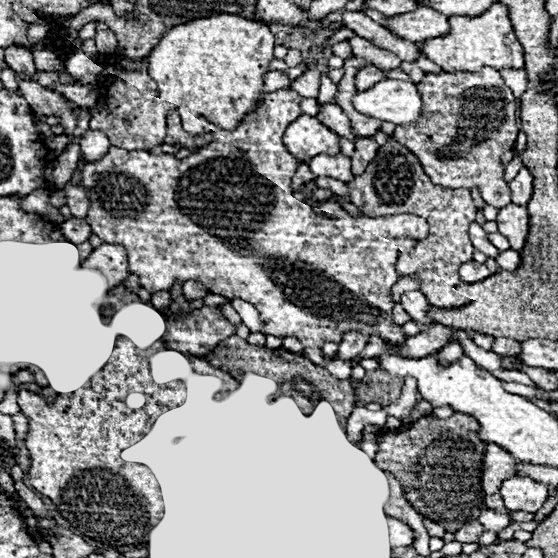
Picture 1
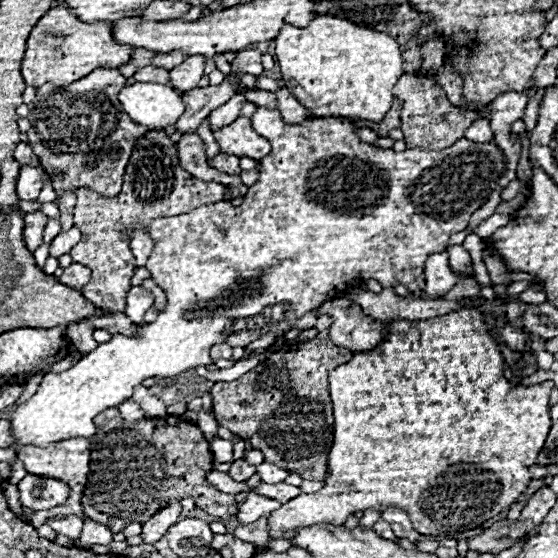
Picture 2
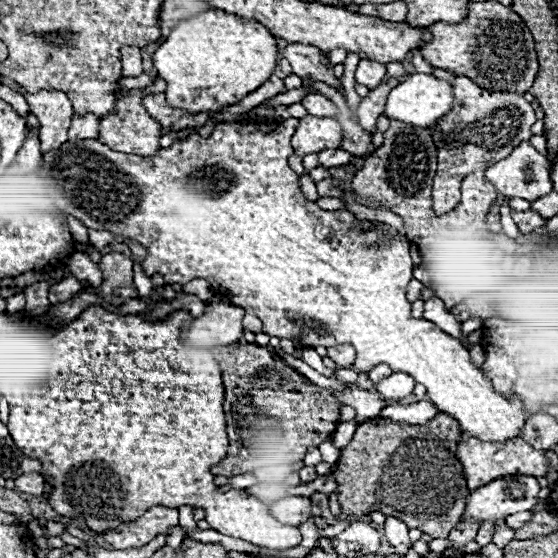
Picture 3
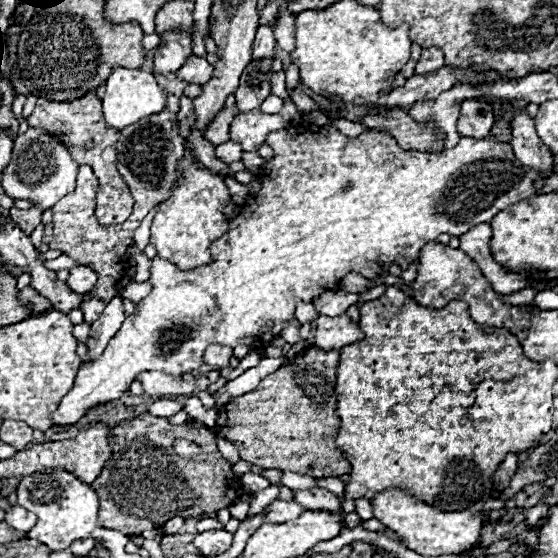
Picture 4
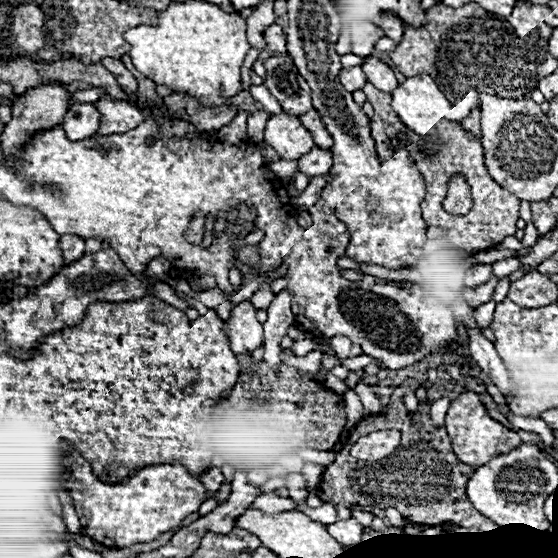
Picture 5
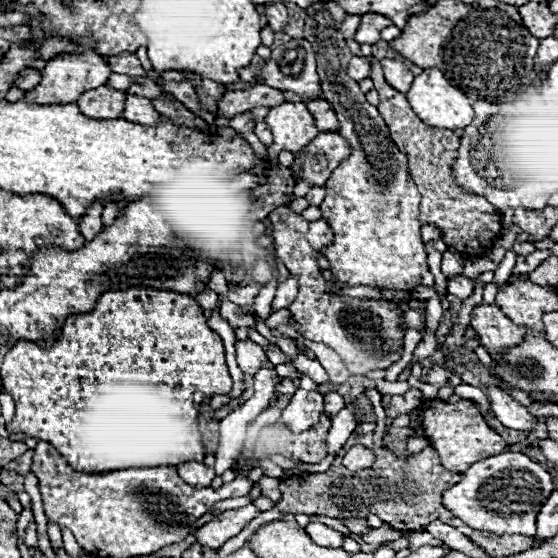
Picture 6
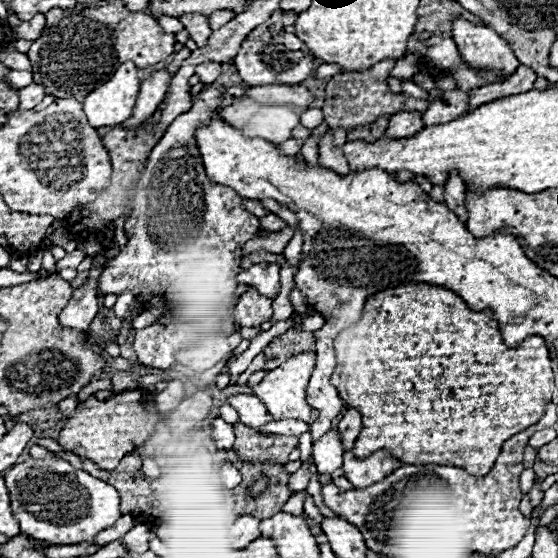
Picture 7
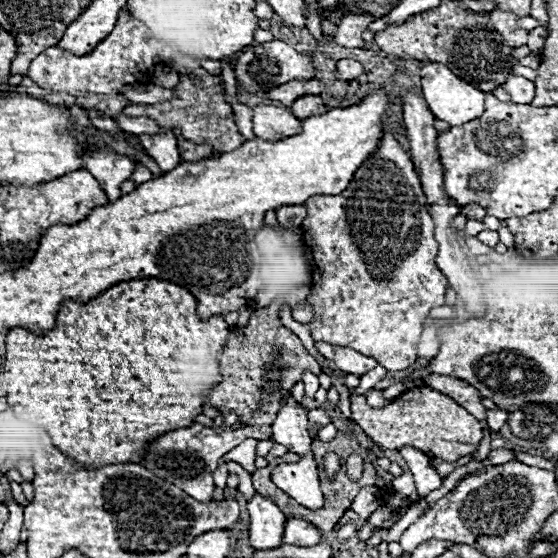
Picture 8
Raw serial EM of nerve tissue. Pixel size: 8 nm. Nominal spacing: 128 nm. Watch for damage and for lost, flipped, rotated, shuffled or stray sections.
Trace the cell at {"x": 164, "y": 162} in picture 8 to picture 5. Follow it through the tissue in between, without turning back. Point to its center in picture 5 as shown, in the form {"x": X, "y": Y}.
{"x": 118, "y": 118}

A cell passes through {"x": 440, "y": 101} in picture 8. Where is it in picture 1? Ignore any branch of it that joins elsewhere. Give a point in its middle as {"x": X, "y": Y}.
{"x": 398, "y": 102}

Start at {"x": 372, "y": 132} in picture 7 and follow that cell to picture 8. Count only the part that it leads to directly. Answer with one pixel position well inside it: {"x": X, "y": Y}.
{"x": 192, "y": 153}

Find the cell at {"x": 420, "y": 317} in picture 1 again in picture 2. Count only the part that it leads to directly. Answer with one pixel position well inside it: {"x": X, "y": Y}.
{"x": 138, "y": 302}

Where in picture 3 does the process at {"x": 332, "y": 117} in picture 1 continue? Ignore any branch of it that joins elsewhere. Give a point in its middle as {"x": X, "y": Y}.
{"x": 319, "y": 106}

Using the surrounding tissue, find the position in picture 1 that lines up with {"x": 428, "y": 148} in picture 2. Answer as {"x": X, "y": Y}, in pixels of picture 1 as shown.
{"x": 139, "y": 154}

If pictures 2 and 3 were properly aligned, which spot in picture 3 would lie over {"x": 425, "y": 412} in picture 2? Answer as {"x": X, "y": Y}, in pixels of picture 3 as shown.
{"x": 132, "y": 412}

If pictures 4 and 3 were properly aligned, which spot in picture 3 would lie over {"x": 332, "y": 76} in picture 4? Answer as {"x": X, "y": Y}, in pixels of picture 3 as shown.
{"x": 225, "y": 76}

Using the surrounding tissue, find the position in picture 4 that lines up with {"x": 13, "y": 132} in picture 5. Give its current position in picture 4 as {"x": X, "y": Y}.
{"x": 533, "y": 123}

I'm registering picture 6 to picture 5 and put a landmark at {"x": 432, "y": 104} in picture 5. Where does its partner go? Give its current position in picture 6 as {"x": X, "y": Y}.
{"x": 443, "y": 95}

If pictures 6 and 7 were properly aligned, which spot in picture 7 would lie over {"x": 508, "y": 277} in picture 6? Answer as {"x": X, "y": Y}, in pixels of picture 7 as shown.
{"x": 49, "y": 277}

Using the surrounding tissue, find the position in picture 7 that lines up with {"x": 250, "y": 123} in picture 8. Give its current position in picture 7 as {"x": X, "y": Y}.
{"x": 307, "y": 123}

